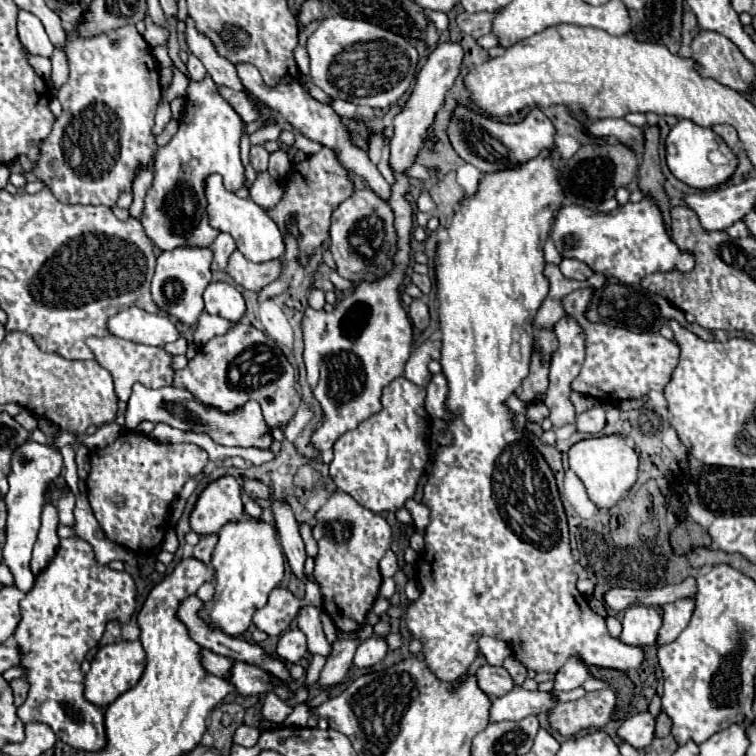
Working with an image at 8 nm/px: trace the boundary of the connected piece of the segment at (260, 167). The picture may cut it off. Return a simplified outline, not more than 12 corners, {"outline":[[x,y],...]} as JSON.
{"outline":[[261,145],[251,147],[251,165],[257,173],[267,169],[269,153]]}

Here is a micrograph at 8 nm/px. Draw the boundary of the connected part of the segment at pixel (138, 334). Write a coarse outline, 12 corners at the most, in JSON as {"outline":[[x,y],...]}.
{"outline":[[129,307],[107,329],[117,337],[163,347],[179,337],[173,321]]}

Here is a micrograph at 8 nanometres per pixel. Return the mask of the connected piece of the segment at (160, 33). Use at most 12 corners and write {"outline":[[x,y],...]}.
{"outline":[[145,17],[145,41],[155,45],[167,43],[167,29],[153,25]]}

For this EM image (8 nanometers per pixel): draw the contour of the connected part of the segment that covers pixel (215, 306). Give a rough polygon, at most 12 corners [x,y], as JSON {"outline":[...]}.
{"outline":[[221,281],[207,285],[205,311],[227,321],[245,313],[241,293]]}

